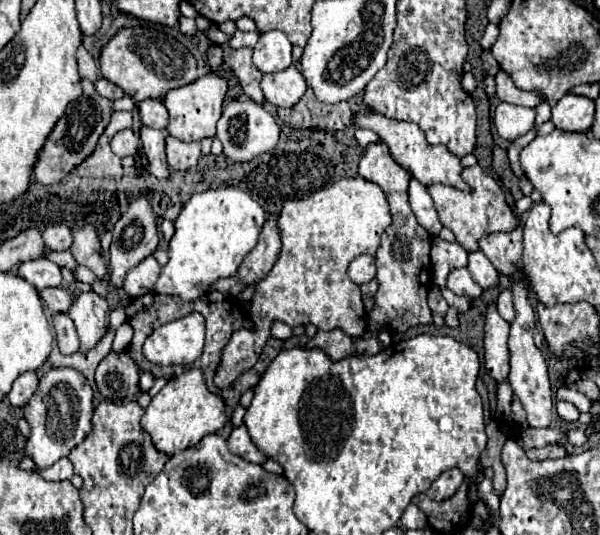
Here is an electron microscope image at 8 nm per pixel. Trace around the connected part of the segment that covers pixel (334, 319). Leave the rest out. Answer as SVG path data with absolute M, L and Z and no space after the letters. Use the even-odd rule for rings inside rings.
M350 177L332 183L306 199L286 201L278 217L282 235L282 253L272 271L258 281L250 301L250 317L254 331L236 331L224 347L222 363L214 383L224 389L232 381L254 367L262 347L270 339L274 319L290 327L312 323L320 331L342 329L350 337L362 337L368 327L368 313L362 305L360 287L350 281L346 269L358 255L374 255L384 229L392 223L384 191L364 177Z

